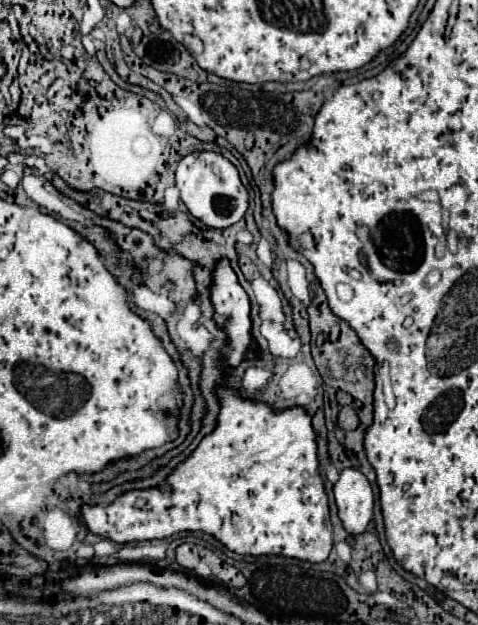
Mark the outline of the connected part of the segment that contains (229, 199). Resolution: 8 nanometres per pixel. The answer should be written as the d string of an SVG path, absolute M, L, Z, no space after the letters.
M192 152L176 168L176 186L188 212L210 228L228 228L236 224L248 208L248 192L240 182L238 170L216 152Z

